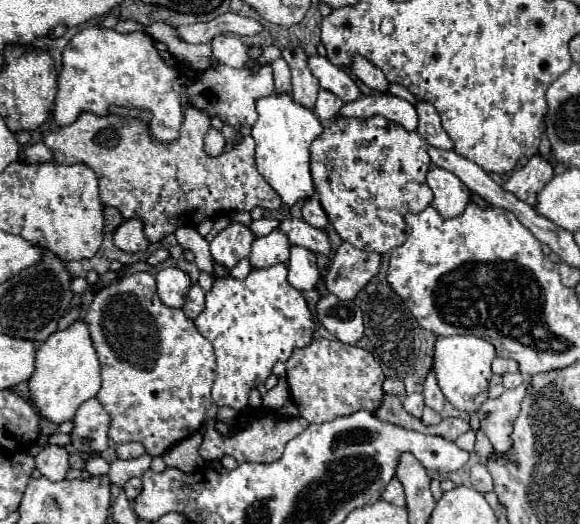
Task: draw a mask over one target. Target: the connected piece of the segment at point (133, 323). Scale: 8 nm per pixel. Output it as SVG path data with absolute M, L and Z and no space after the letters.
M132 273L132 275L124 275L122 279L118 279L116 283L112 283L112 287L106 287L104 291L100 291L92 305L88 307L86 315L84 315L84 323L88 325L88 331L90 331L90 337L94 339L94 349L98 353L98 359L100 359L100 365L102 365L102 387L96 395L96 399L102 403L102 407L106 409L106 413L110 415L110 439L114 443L126 443L126 441L138 441L146 447L148 455L156 457L156 455L162 455L166 453L174 443L190 437L192 433L196 433L202 423L206 421L206 411L212 407L212 397L210 397L210 389L212 389L212 383L214 383L214 375L216 375L216 357L214 357L214 349L212 349L212 343L202 337L198 333L198 329L194 327L194 321L188 319L184 315L182 309L170 309L166 307L158 293L156 293L156 279L150 275L150 273Z

